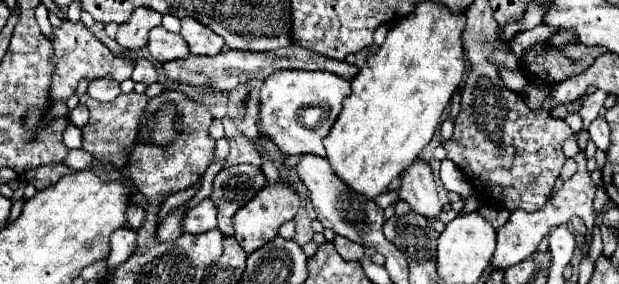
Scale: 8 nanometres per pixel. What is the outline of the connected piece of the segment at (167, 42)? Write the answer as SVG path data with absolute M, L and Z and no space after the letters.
M155 27L149 33L149 43L147 43L149 53L153 55L153 59L157 59L159 63L163 61L171 61L171 59L183 59L189 57L189 47L183 41L183 37L179 33L171 33L165 27Z

